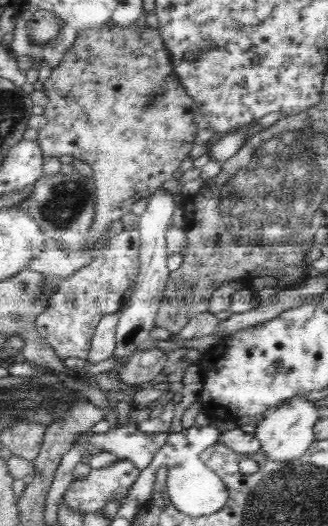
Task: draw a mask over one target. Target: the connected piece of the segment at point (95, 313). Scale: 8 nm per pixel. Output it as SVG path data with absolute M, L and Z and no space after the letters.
M137 228L134 231L124 229L107 240L87 267L63 278L49 297L46 310L37 316L36 328L41 339L50 345L59 359L64 361L74 357L87 361L97 324L104 315L122 309L122 297L137 277L140 268L138 247Z

